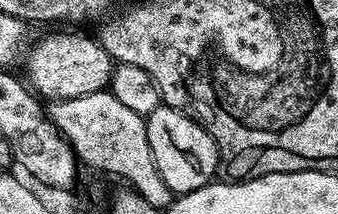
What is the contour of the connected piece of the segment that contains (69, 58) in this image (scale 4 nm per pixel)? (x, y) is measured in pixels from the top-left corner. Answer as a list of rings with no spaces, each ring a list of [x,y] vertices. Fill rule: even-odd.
[[[51,33],[30,46],[25,57],[30,88],[40,98],[51,101],[77,99],[92,95],[110,86],[113,62],[94,36],[82,37],[79,33]]]

